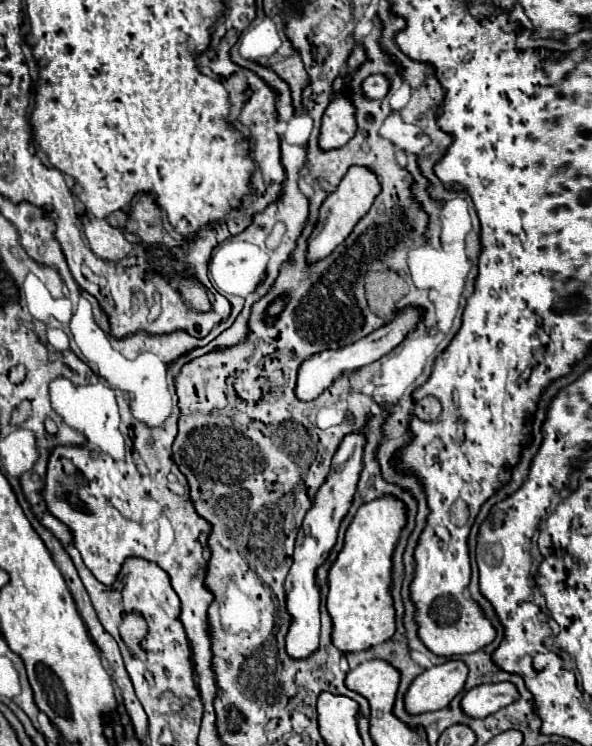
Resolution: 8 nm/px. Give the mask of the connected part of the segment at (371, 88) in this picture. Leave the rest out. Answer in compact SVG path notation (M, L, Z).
M370 75L366 81L364 81L364 93L366 97L370 99L382 99L388 95L390 91L390 81L384 77L384 75Z

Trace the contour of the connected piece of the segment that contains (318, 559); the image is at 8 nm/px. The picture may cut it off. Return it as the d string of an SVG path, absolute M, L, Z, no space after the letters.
M348 433L340 447L336 449L332 457L330 473L324 481L324 485L318 489L312 507L308 509L304 523L300 527L298 539L296 539L296 551L294 551L294 565L286 577L286 603L288 611L294 619L294 625L290 625L290 631L286 635L286 651L294 659L308 657L318 647L318 635L320 635L320 587L316 583L316 569L328 559L332 553L336 541L338 541L338 529L342 519L346 517L352 497L356 493L356 485L362 473L362 457L366 447L366 435L364 433Z

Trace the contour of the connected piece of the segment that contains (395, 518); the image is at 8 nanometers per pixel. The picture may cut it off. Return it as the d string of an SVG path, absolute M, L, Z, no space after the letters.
M394 495L364 503L352 519L344 549L328 573L328 613L334 621L332 641L344 651L362 651L380 645L396 633L396 609L392 599L392 555L406 527L406 505Z

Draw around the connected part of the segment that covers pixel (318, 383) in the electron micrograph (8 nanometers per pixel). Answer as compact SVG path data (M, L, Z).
M406 305L402 307L400 311L396 311L394 319L390 319L388 323L384 323L380 329L376 329L376 333L370 333L368 337L352 343L352 345L346 345L346 347L338 347L338 349L330 349L330 351L322 351L322 353L316 353L312 355L310 359L306 359L302 365L300 365L300 371L298 371L298 385L296 385L296 395L298 399L302 401L312 401L316 399L326 387L332 385L332 381L336 377L340 377L342 373L348 373L348 371L354 371L354 369L360 369L364 365L370 365L374 361L378 361L380 357L388 355L396 345L400 345L416 327L418 323L422 321L422 315L424 315L424 309L422 307L414 307L414 305Z

